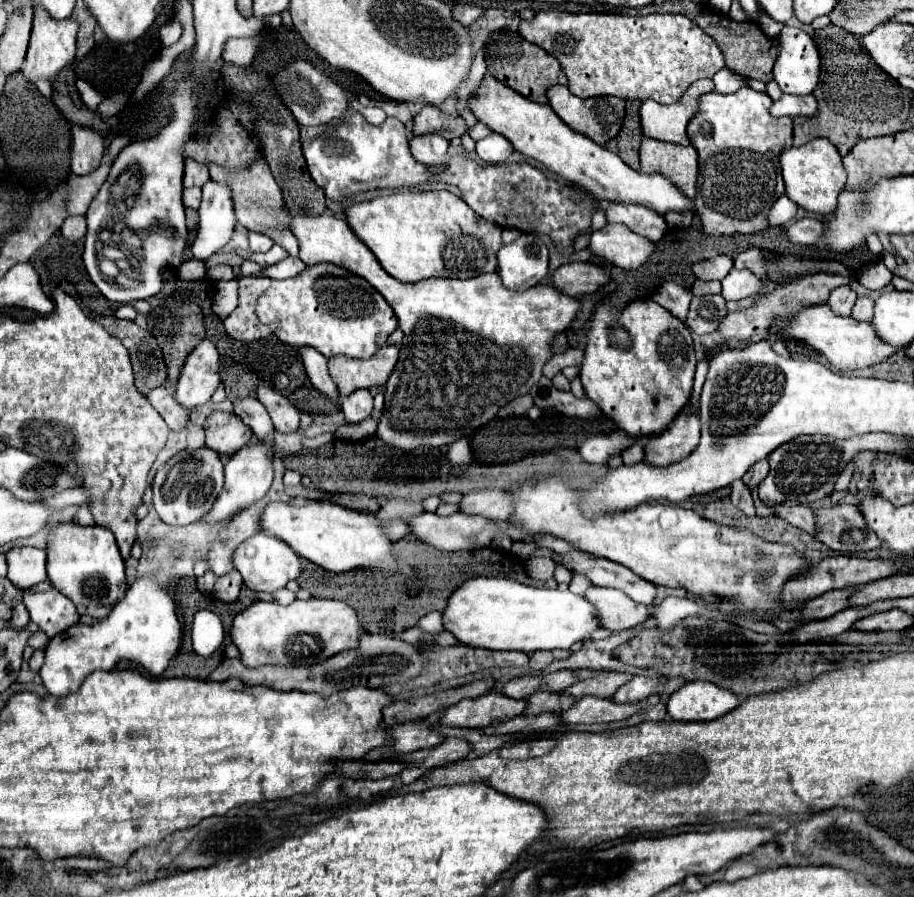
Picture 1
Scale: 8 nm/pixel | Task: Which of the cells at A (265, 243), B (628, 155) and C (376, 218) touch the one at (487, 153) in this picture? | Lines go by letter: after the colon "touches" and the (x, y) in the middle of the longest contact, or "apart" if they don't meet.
A: apart
B: apart
C: apart

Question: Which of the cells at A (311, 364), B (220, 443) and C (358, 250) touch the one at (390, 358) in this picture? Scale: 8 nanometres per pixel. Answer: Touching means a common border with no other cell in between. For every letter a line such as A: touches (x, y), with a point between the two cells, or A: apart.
A: touches (333, 379)
B: apart
C: touches (394, 367)

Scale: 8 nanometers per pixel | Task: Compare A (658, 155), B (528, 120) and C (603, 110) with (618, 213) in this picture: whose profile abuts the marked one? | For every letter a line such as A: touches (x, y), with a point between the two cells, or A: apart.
A: apart
B: touches (632, 203)
C: apart

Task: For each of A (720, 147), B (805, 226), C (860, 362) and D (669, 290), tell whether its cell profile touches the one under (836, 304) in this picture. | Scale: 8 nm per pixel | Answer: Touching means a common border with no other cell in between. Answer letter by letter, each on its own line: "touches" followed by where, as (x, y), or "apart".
A: apart
B: apart
C: touches (835, 312)
D: apart

